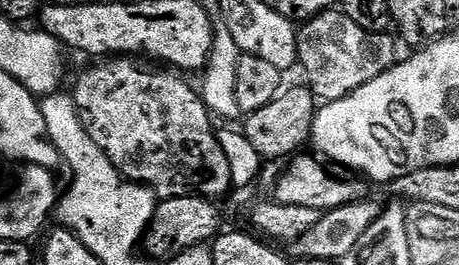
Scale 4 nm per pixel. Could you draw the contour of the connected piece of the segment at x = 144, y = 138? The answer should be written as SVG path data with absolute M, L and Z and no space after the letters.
M103 60L100 66L95 66L92 70L87 70L79 78L79 83L73 89L73 97L75 107L77 108L77 116L81 120L81 124L89 132L89 136L93 140L93 144L97 144L97 148L101 148L105 152L105 156L109 156L109 160L122 173L122 177L126 178L130 183L138 183L147 187L155 193L156 199L162 200L173 197L189 197L191 195L202 195L207 199L214 199L215 194L223 194L232 189L231 169L227 163L227 157L223 151L222 141L217 137L215 139L215 130L211 127L213 122L212 115L209 113L206 104L200 98L200 91L194 86L191 87L187 82L179 82L180 75L175 72L167 72L171 74L158 74L155 70L138 70L131 60Z

